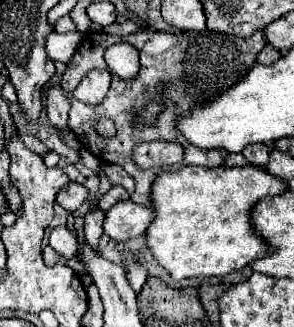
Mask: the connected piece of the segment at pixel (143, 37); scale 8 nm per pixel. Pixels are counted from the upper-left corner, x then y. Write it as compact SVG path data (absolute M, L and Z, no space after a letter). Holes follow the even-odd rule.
M144 28L144 30L140 30L136 34L128 34L128 36L108 36L104 32L92 32L92 34L84 36L82 44L74 52L72 60L68 62L68 68L60 82L62 88L66 92L74 92L76 86L80 84L80 80L92 68L108 70L108 64L104 62L104 52L108 46L118 44L118 42L128 42L140 52L140 72L136 74L136 78L130 78L130 80L122 80L118 74L112 74L112 86L110 86L108 94L96 106L84 104L80 100L72 100L72 108L68 112L68 128L74 130L80 144L88 152L92 152L96 158L100 158L102 162L108 162L108 164L122 166L136 182L136 190L134 190L134 194L130 194L130 200L140 206L150 206L152 204L150 202L152 182L162 170L168 170L168 168L140 170L130 158L134 146L140 142L152 142L152 140L166 140L166 142L180 144L184 148L184 160L178 166L172 166L170 170L178 170L182 166L206 166L206 168L220 166L226 158L226 152L224 150L220 150L220 152L218 150L200 150L200 148L194 148L192 144L184 144L182 134L178 134L178 130L174 128L174 116L178 112L188 112L196 104L216 96L218 92L226 90L228 86L232 86L234 82L244 78L244 74L252 68L258 52L266 46L266 34L264 34L264 30L258 30L250 38L236 38L236 36L218 34L218 32L210 32L210 30L164 34L164 32L158 32L152 28ZM158 84L168 84L168 88L162 92L162 96L166 100L166 112L162 112L162 116L158 118L158 124L136 130L132 126L130 114L134 112L134 108L142 108L142 104L146 104L152 96L156 96ZM102 116L114 120L116 130L118 130L116 136L104 138L92 130L92 124Z

